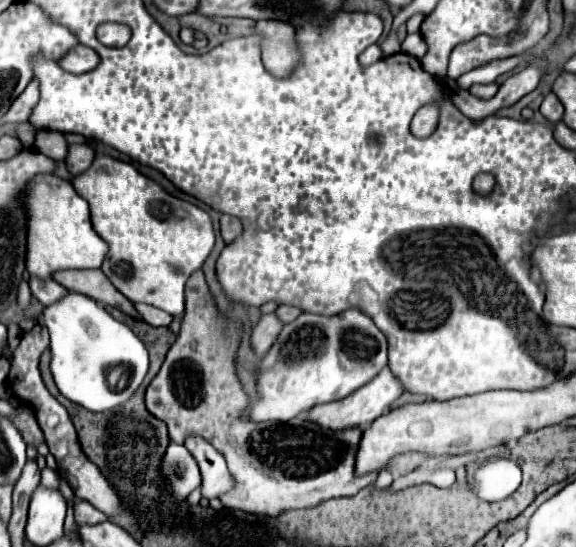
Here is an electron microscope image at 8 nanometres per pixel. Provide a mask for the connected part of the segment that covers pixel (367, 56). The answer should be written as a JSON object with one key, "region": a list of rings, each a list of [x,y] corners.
{"region":[[[376,43],[376,45],[370,45],[370,47],[362,53],[362,57],[360,57],[358,61],[360,61],[360,65],[372,65],[372,63],[376,63],[380,57],[382,57],[382,51],[380,51],[380,47],[378,47],[378,43]]]}

